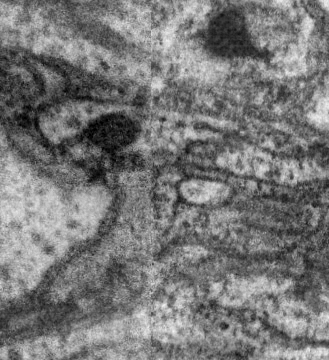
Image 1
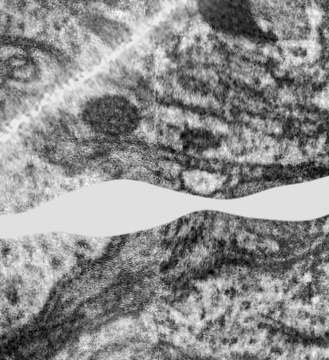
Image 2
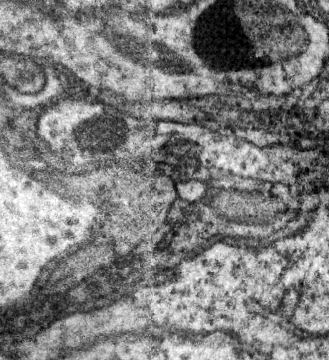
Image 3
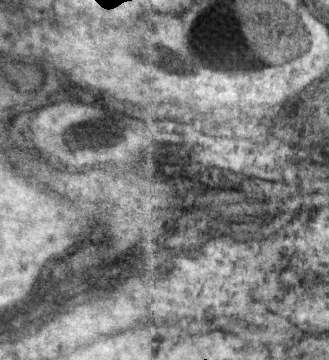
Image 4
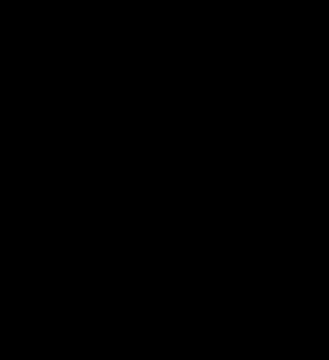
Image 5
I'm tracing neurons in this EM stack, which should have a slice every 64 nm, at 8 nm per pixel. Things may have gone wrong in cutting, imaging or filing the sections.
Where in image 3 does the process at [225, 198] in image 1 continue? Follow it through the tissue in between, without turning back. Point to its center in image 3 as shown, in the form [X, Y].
[193, 191]

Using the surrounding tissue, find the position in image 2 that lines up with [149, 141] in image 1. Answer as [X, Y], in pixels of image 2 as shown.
[154, 129]

